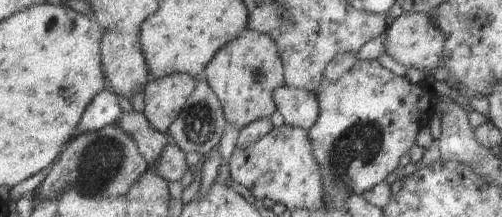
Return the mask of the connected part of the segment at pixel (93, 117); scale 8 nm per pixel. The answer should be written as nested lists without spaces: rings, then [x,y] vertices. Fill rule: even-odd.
[[[108,88],[102,89],[92,98],[84,114],[79,118],[77,129],[71,134],[72,140],[86,132],[97,131],[115,124],[121,112],[118,96]]]

